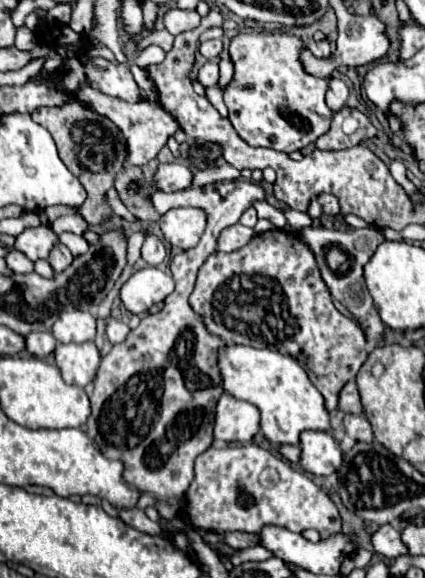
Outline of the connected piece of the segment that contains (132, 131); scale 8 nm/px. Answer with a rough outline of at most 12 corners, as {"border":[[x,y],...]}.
{"border":[[91,85],[75,97],[125,133],[127,163],[147,165],[179,129],[159,103]]}

